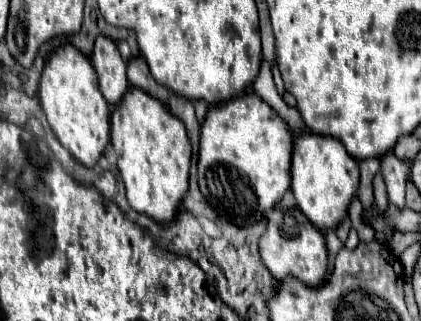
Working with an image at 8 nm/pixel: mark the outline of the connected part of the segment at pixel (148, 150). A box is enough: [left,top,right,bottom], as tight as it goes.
[111,88,191,222]

